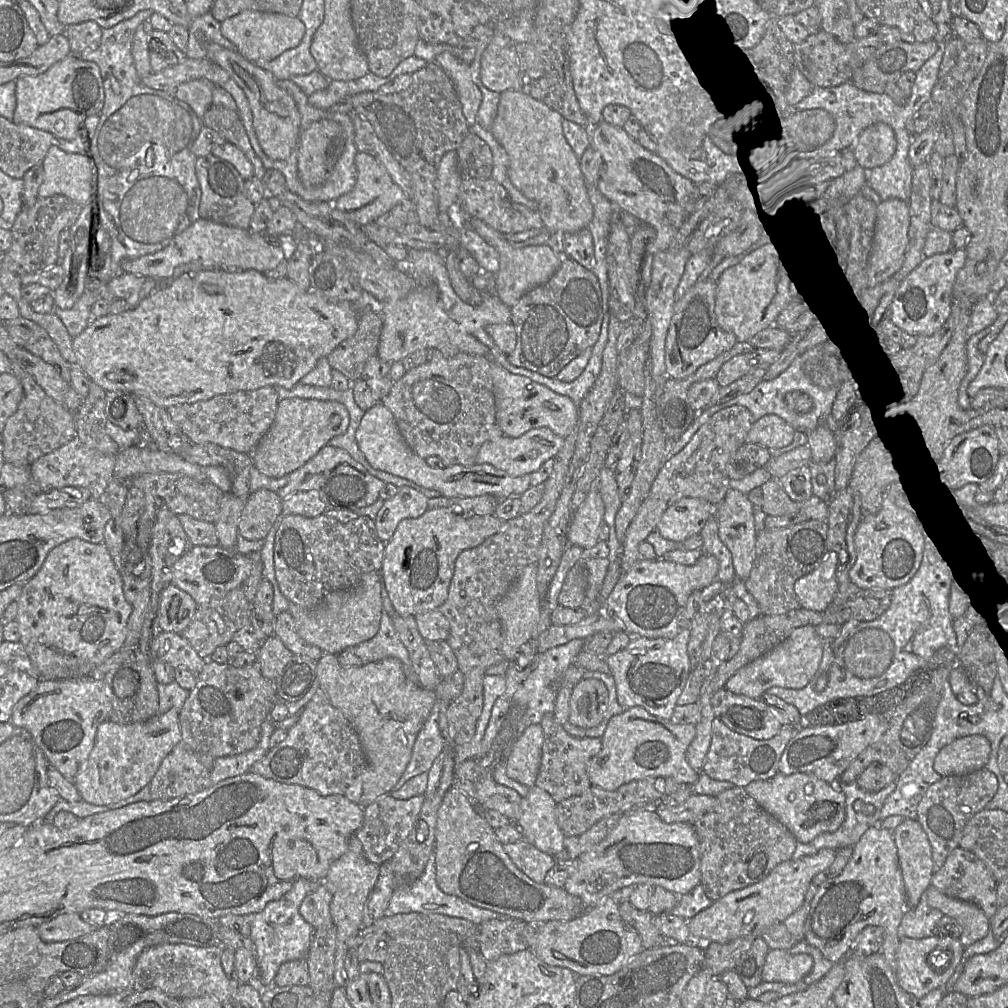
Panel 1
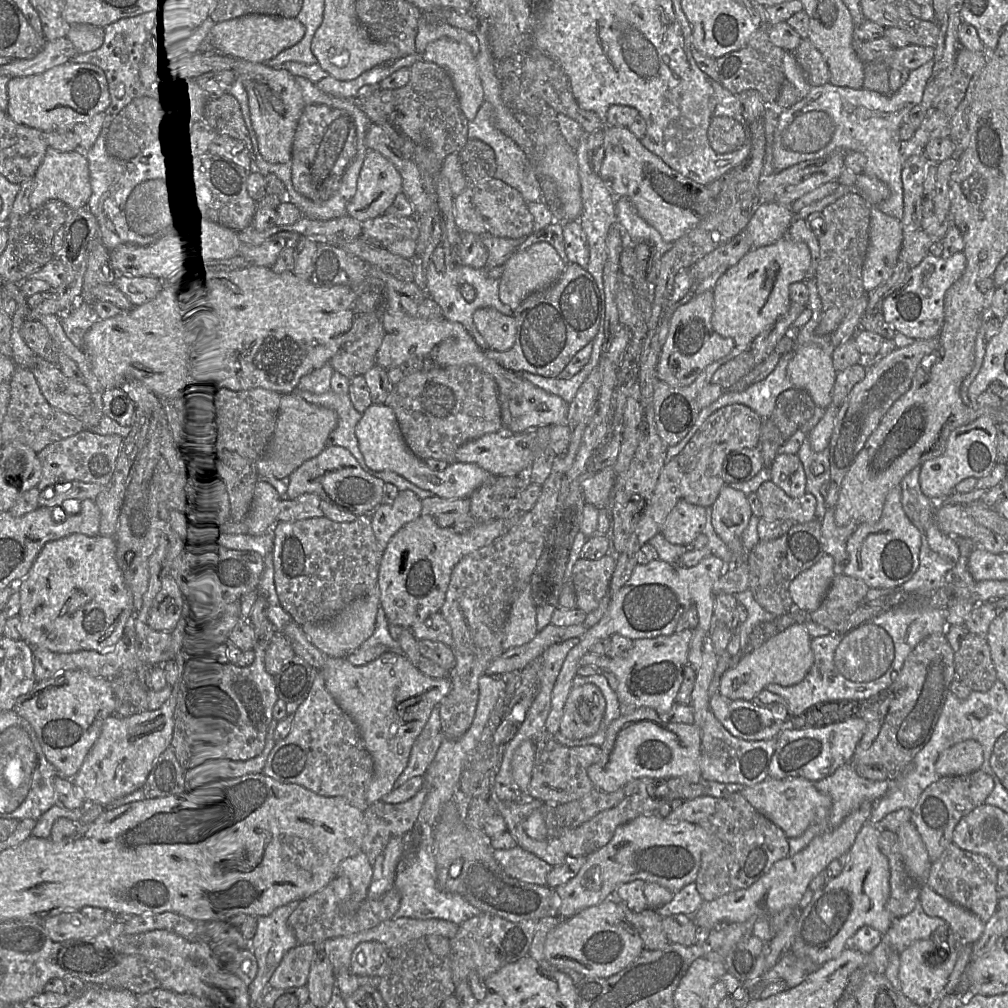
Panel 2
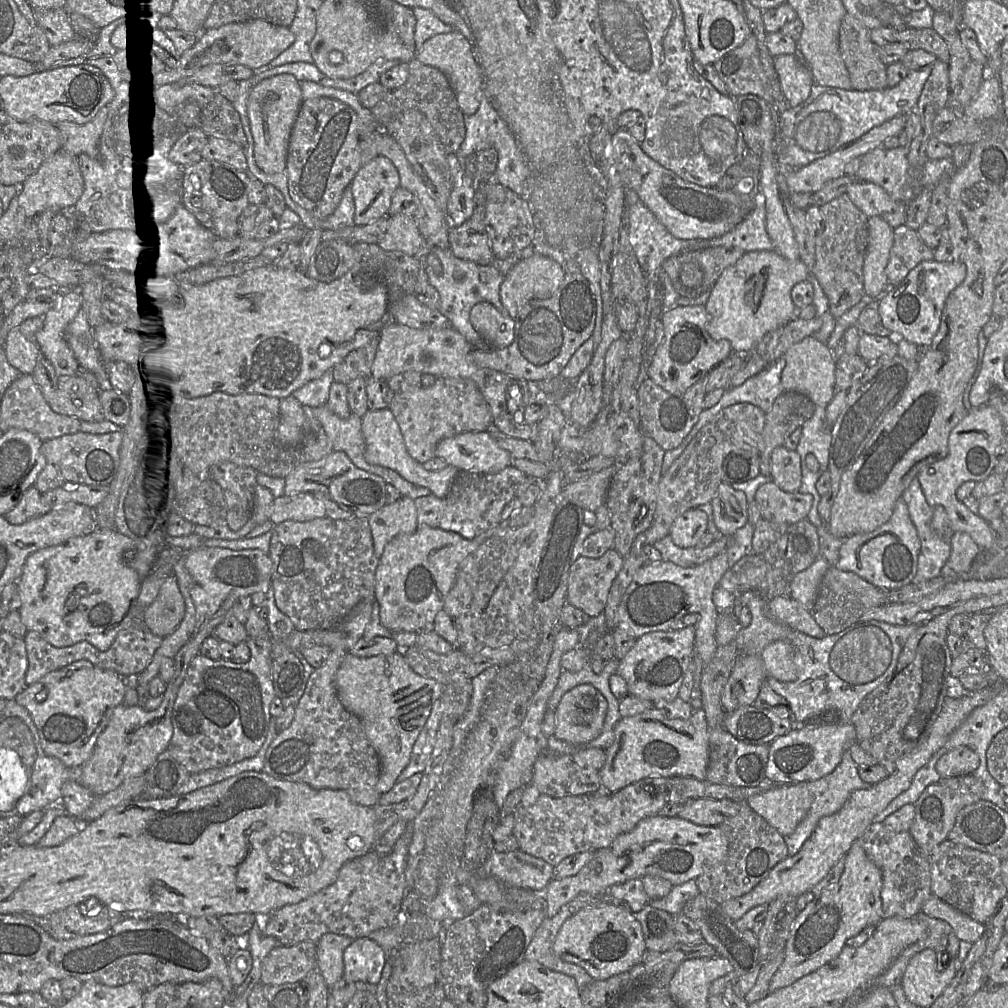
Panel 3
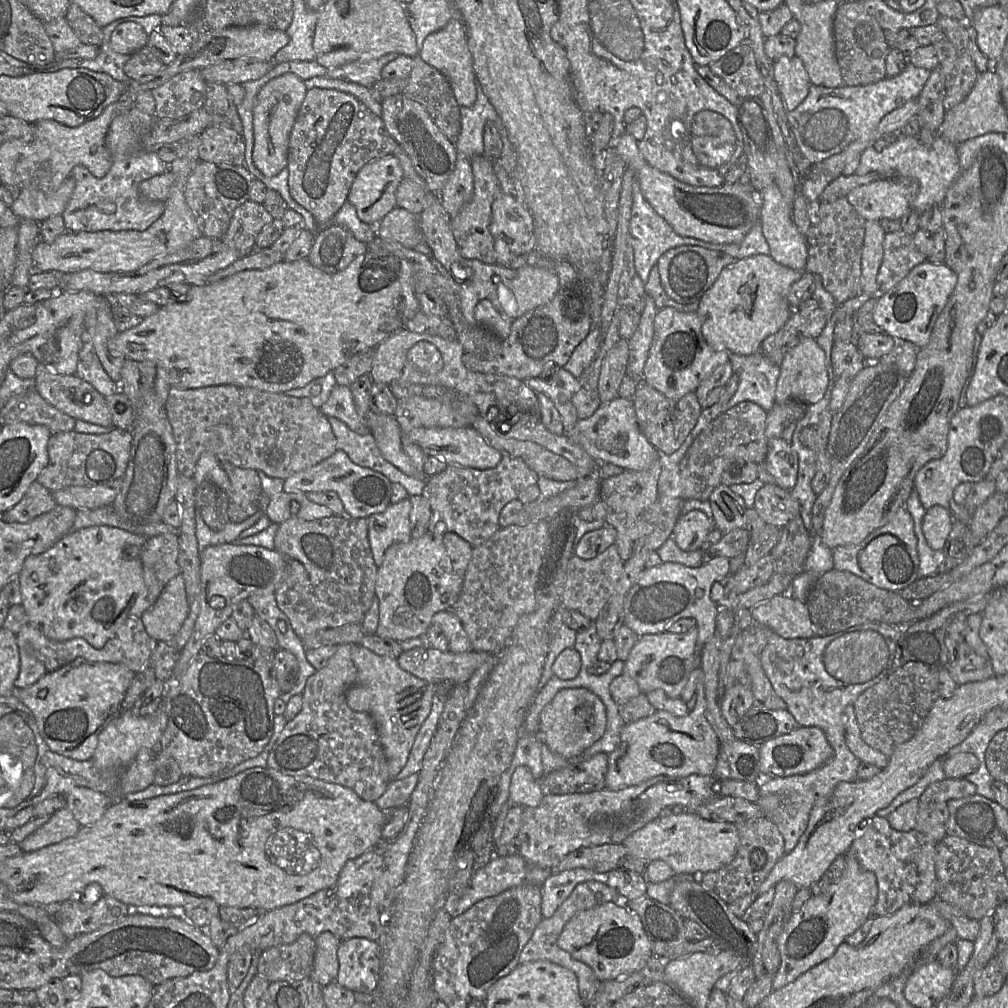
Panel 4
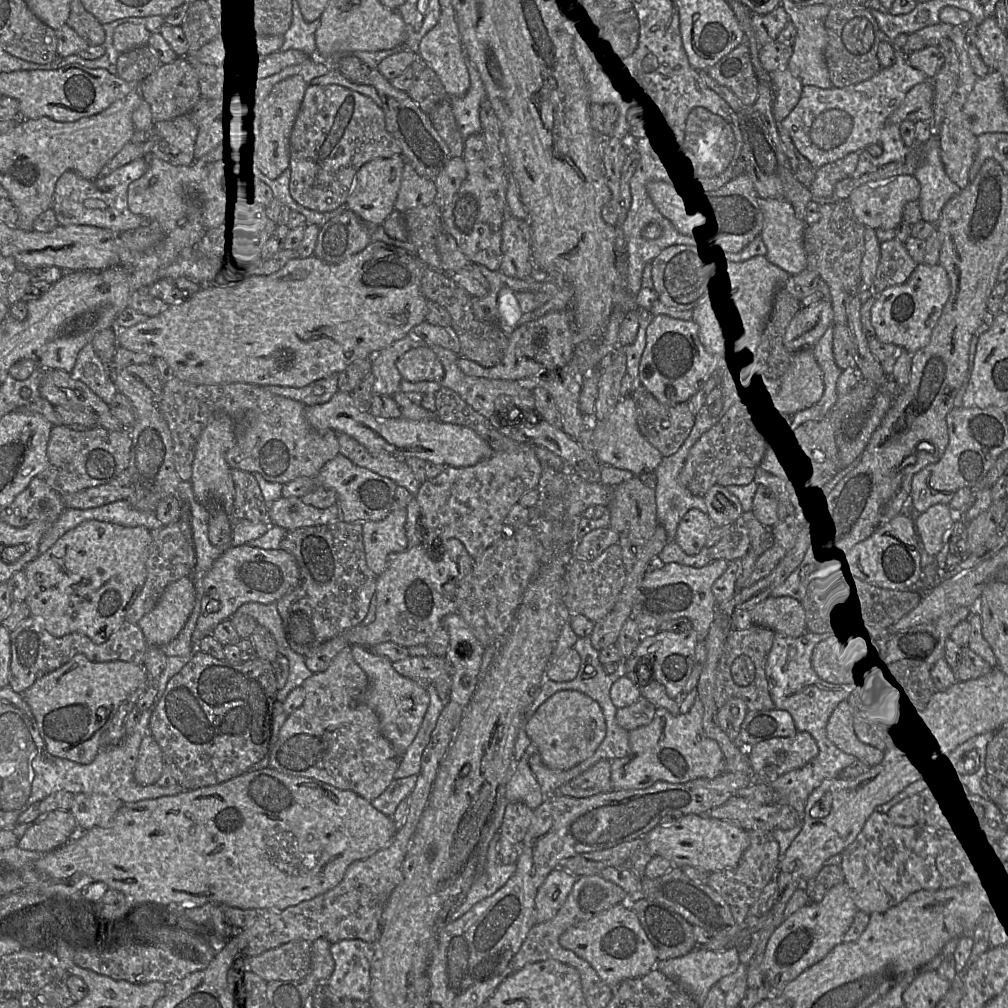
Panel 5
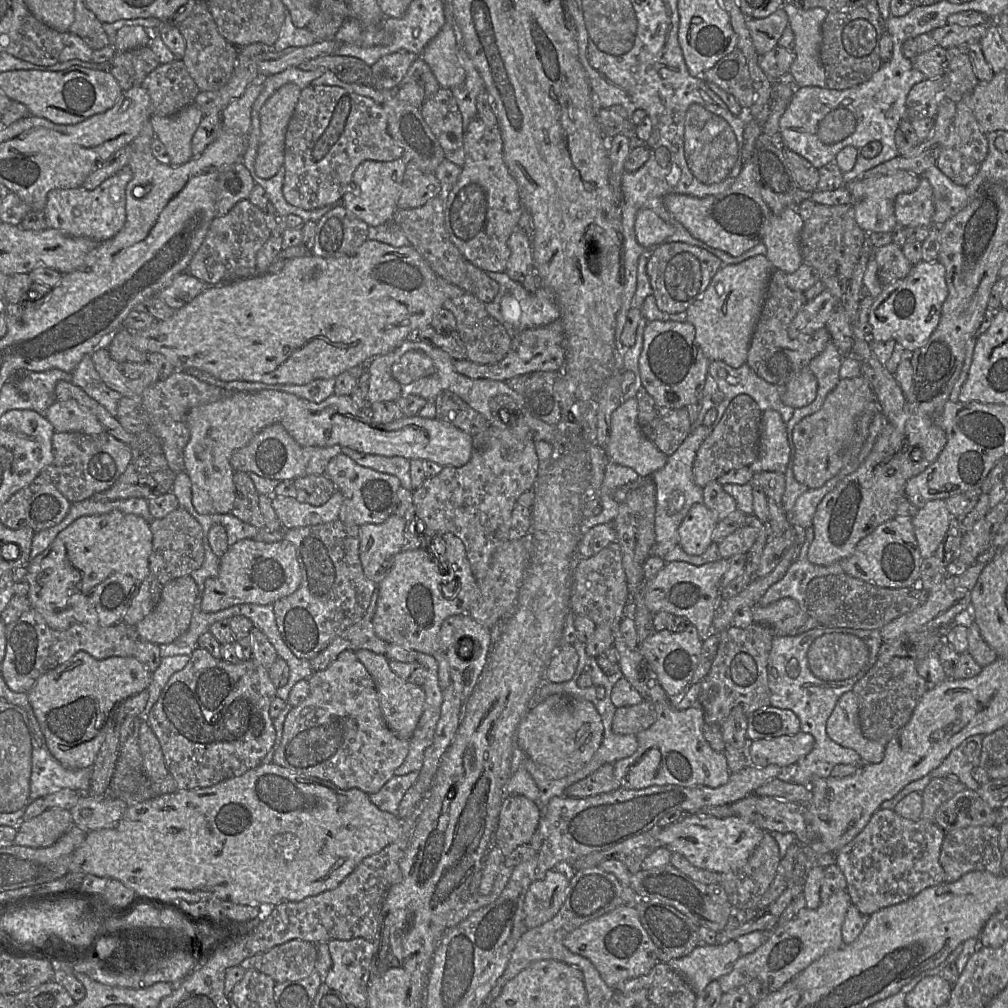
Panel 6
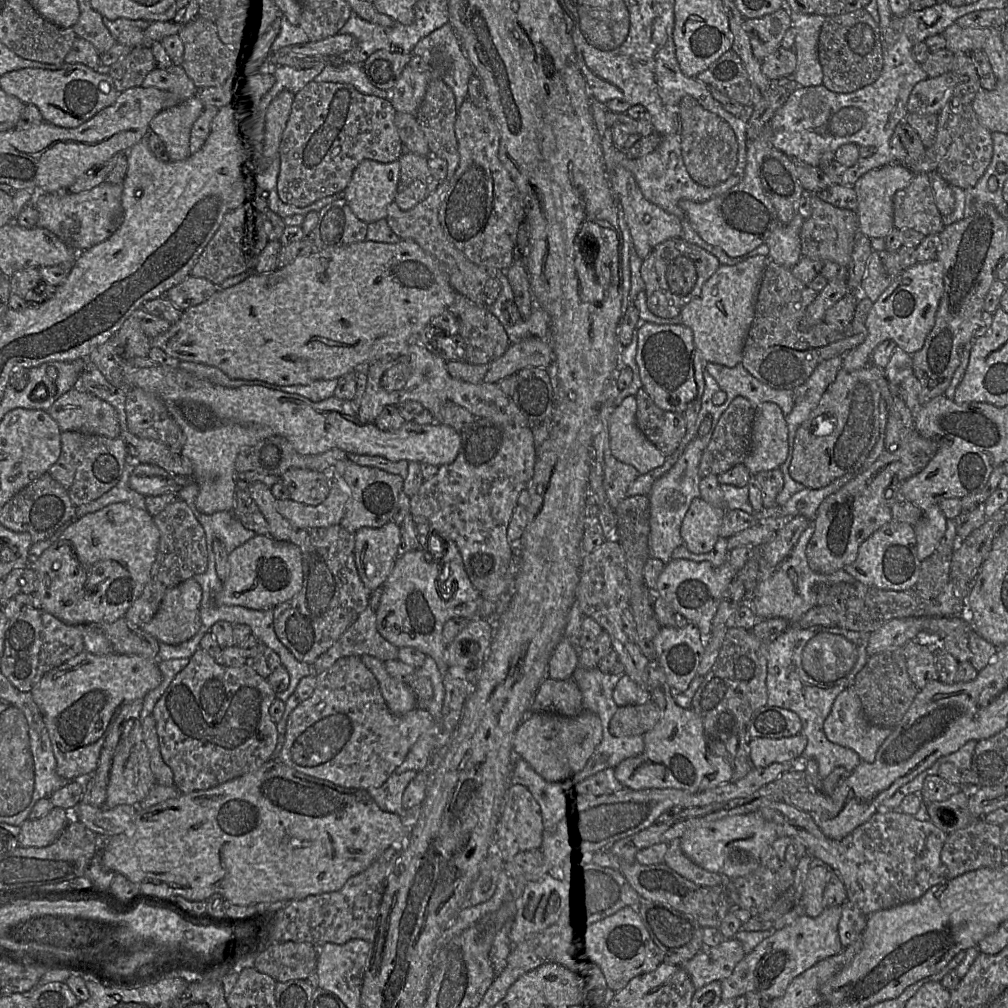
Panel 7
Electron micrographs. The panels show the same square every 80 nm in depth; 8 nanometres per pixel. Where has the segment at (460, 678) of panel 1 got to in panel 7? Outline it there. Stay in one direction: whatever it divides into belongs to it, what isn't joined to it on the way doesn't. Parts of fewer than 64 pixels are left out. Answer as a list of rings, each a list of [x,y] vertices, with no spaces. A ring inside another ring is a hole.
[[[362,655],[361,661],[374,674],[388,709],[395,715],[404,715],[417,708],[415,693],[406,683],[393,678],[385,668],[385,662]]]

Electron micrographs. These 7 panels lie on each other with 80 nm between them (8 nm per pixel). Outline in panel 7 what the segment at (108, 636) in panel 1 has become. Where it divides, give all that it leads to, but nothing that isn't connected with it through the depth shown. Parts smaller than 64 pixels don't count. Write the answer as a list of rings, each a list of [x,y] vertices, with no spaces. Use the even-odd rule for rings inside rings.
[[[127,503],[110,504],[75,519],[29,564],[36,573],[35,591],[31,593],[35,597],[36,606],[69,625],[106,624],[123,618],[150,579],[159,537],[154,517],[147,510]]]

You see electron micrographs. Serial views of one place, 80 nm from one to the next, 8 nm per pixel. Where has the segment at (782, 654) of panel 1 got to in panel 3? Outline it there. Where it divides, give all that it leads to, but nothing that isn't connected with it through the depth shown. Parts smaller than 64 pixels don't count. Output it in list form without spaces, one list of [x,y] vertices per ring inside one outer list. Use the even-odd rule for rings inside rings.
[[[777,640],[768,644],[760,654],[739,656],[721,695],[721,704],[725,713],[733,712],[742,706],[753,705],[767,677],[773,677],[781,682],[791,682],[798,677],[794,648],[789,642]]]

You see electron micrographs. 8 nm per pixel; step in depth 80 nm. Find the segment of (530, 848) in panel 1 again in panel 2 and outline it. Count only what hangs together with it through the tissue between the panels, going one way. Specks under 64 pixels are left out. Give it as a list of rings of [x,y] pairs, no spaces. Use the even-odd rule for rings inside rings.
[[[518,845],[511,849],[494,849],[493,857],[509,876],[528,883],[547,884],[552,866]]]

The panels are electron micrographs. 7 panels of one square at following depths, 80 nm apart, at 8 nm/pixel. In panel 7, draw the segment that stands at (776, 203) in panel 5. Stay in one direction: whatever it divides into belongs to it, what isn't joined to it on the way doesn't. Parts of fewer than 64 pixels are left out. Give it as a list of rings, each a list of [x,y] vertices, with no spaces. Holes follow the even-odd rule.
[[[797,212],[789,224],[779,224],[767,237],[767,258],[792,269],[802,258],[800,231],[804,218]]]

